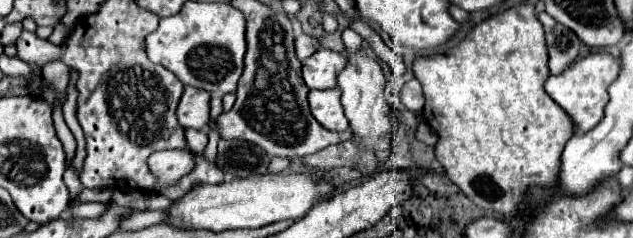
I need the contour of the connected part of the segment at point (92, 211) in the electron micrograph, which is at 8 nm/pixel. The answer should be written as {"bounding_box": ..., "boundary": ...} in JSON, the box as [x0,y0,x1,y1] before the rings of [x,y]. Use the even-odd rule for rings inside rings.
{"bounding_box":[71,203,109,219],"boundary":[[[81,203],[81,205],[75,205],[73,209],[71,209],[71,213],[75,213],[77,217],[91,217],[91,219],[97,219],[97,217],[101,217],[103,213],[107,213],[109,211],[109,203]]]}

